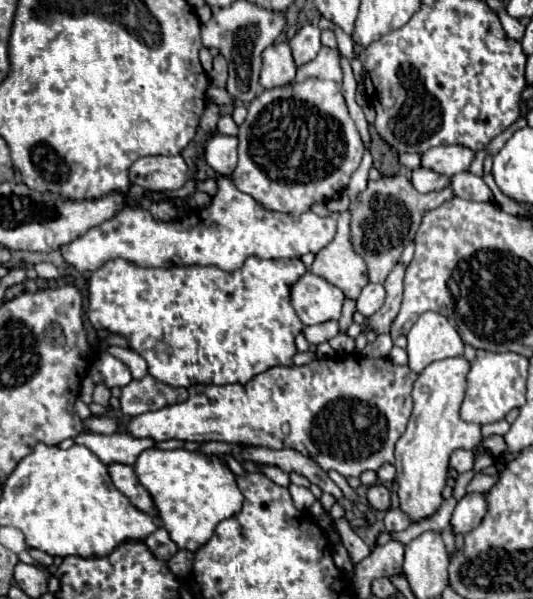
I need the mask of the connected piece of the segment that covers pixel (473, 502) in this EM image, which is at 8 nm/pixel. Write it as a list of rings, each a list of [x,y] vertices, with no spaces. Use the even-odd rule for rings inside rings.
[[[483,492],[477,494],[467,494],[465,498],[461,498],[455,506],[455,512],[451,516],[451,524],[455,534],[467,534],[471,532],[475,526],[479,526],[479,522],[485,518],[487,514],[487,498]]]

